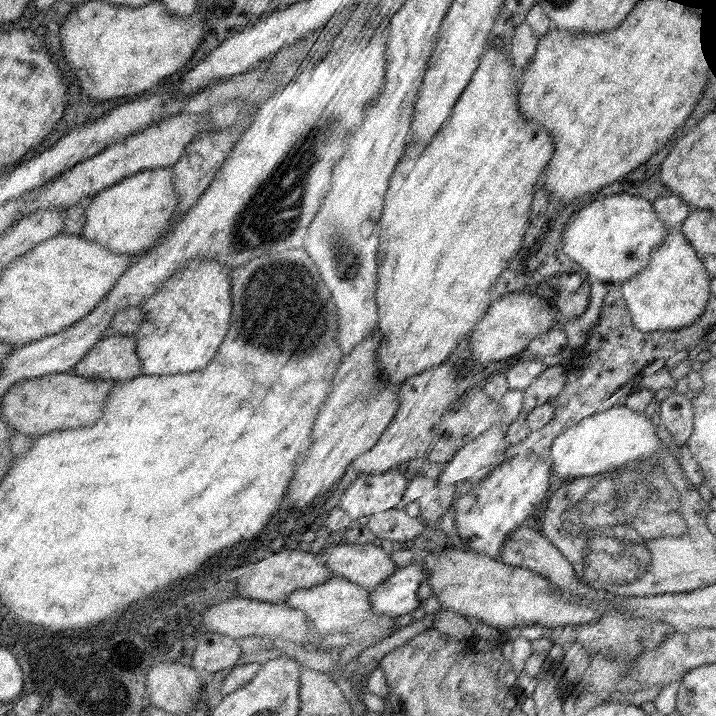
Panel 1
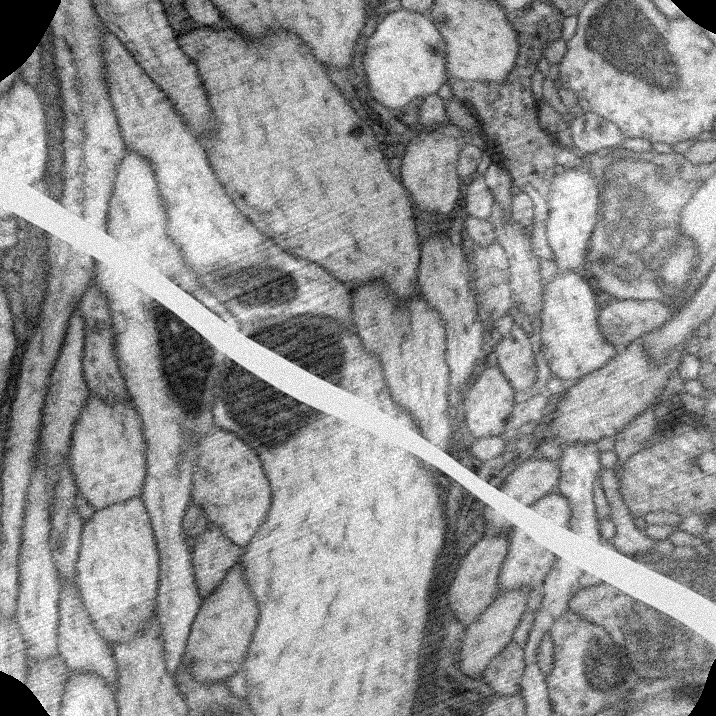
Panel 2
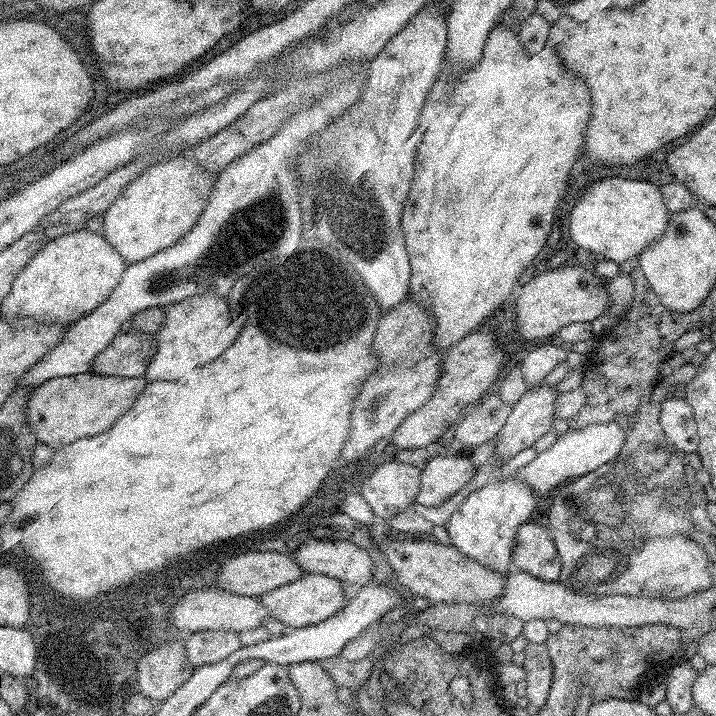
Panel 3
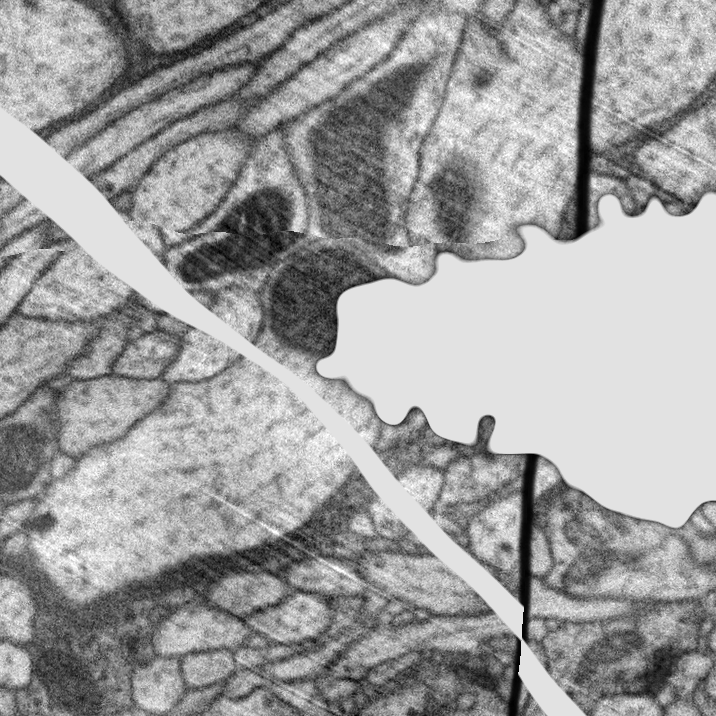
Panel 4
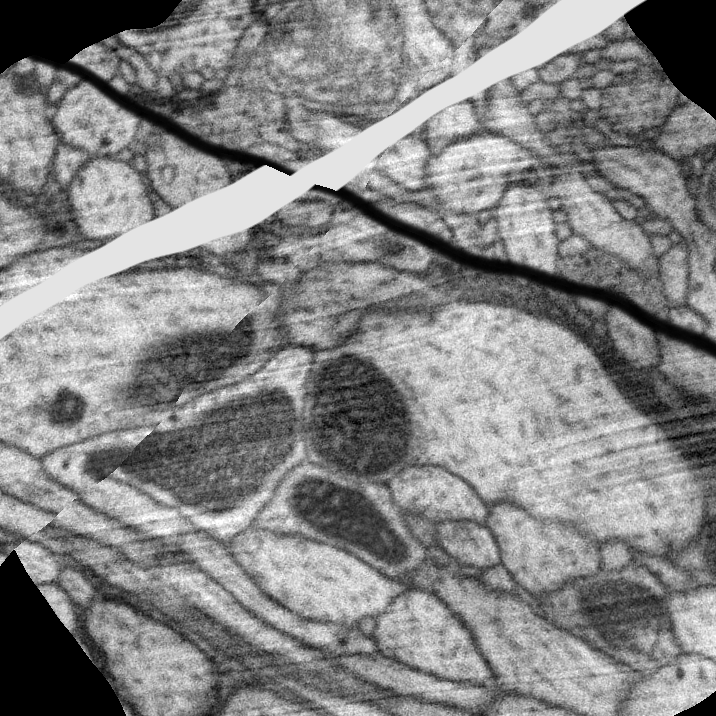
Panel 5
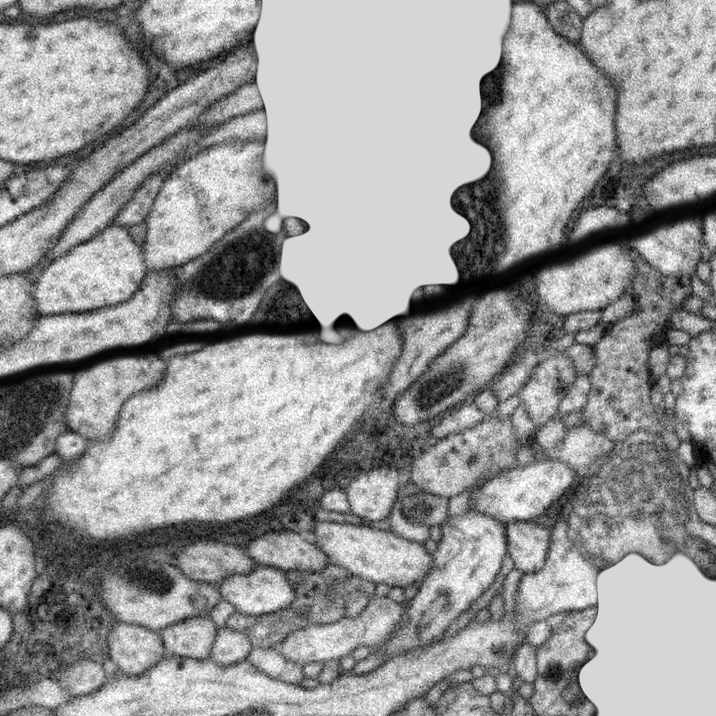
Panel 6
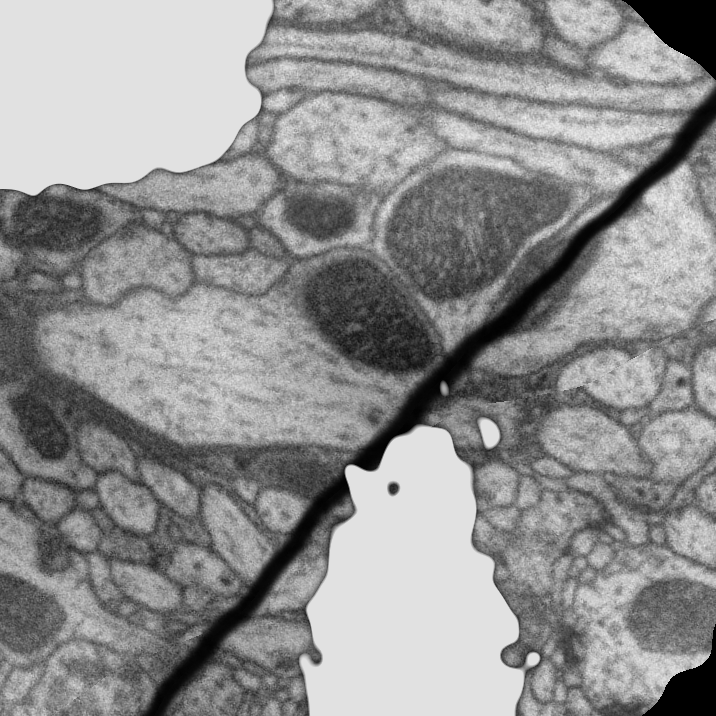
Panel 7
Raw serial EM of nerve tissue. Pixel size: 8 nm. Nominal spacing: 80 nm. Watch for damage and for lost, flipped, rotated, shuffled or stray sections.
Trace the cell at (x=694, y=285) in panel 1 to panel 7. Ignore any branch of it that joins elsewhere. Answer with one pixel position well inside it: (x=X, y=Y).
(x=676, y=443)

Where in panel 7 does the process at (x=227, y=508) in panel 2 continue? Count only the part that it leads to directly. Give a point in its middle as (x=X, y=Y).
(x=254, y=274)

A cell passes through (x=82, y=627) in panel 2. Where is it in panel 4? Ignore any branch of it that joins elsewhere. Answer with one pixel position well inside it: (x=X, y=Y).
(x=5, y=296)

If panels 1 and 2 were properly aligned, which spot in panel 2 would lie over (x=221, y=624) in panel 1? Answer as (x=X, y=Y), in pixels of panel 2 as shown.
(x=490, y=649)

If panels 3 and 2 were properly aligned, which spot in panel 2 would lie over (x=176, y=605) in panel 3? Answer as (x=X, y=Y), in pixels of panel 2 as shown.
(x=451, y=675)

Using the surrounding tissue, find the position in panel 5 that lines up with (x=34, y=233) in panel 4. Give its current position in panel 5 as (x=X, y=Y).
(x=397, y=684)

